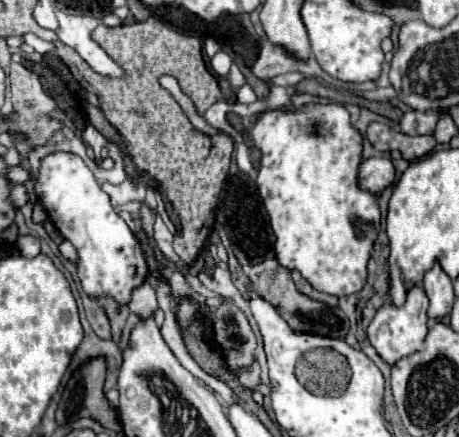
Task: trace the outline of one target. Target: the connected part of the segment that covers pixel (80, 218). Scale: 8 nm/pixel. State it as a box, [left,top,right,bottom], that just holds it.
[33,153,149,305]

